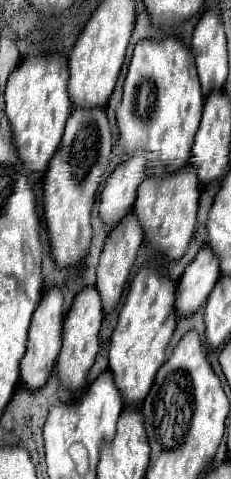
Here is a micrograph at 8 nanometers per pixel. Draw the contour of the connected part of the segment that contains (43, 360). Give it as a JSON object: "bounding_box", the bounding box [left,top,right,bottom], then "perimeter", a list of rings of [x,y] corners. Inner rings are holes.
{"bounding_box":[20,288,64,392],"perimeter":[[[52,288],[50,292],[44,294],[42,302],[38,304],[38,308],[36,308],[36,312],[32,316],[32,324],[30,324],[30,332],[28,332],[28,350],[20,360],[20,380],[22,380],[24,388],[30,390],[30,392],[42,388],[46,384],[46,380],[50,378],[50,374],[52,374],[56,356],[60,352],[62,322],[64,322],[62,292],[60,292],[60,288]]]}

